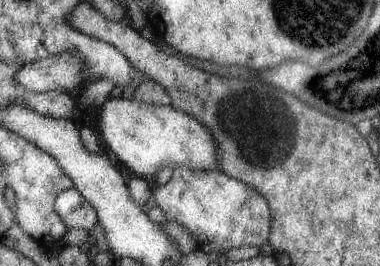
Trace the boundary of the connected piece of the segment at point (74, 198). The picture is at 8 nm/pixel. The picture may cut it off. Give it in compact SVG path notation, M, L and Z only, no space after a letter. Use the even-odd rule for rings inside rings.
M73 186L58 194L54 208L68 229L90 230L99 222L96 211Z

